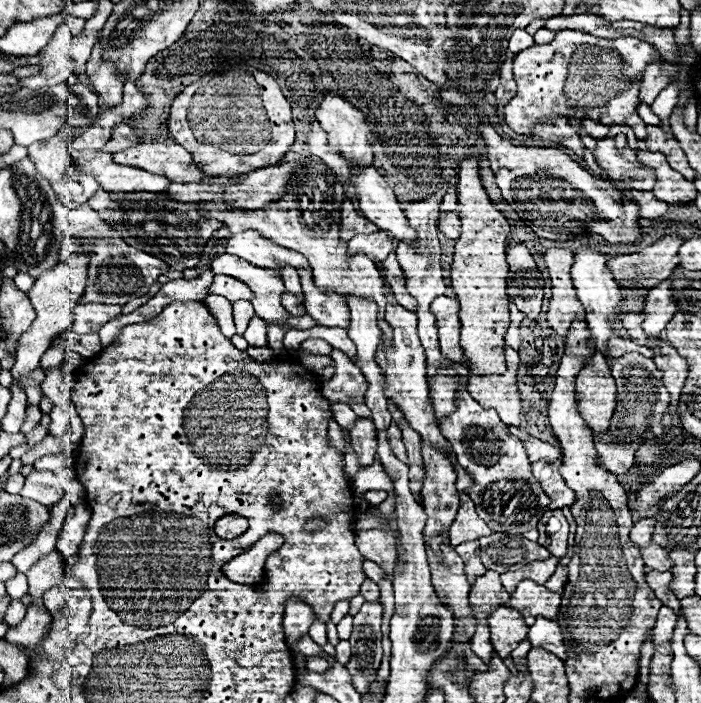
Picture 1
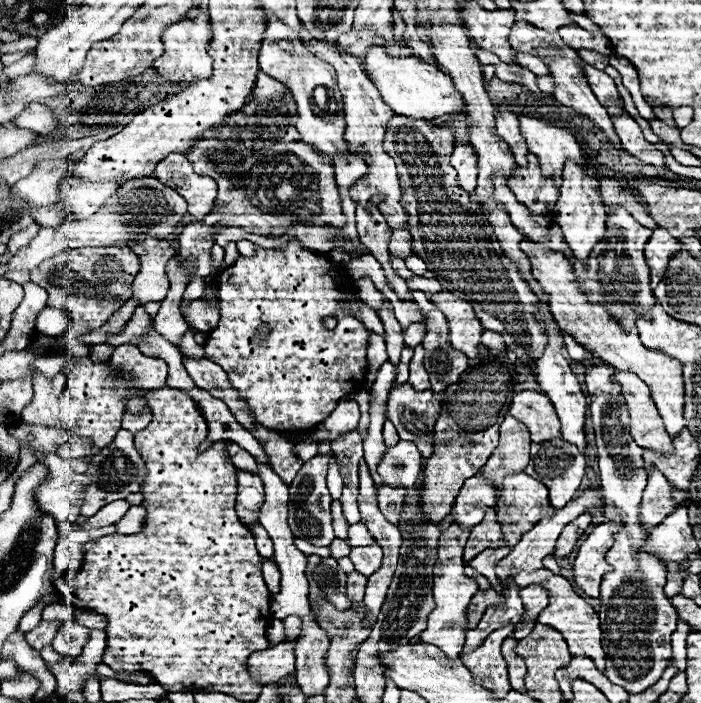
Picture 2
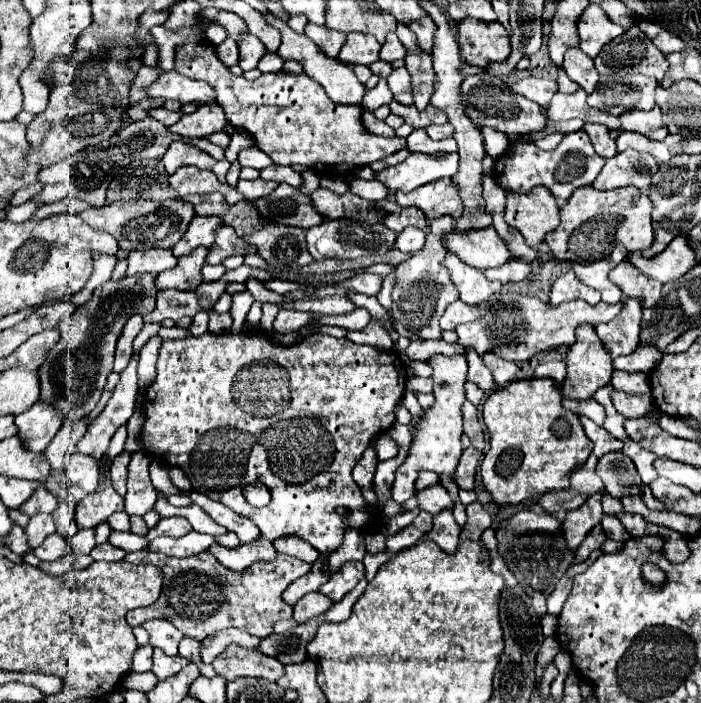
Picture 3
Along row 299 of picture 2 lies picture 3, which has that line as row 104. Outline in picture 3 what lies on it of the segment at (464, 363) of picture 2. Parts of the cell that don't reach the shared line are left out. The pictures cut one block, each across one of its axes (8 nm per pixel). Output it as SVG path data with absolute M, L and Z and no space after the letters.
M398 24L396 28L396 36L398 40L406 46L406 70L412 76L412 98L414 98L414 106L418 110L424 110L430 102L430 96L434 94L434 70L432 70L432 54L424 52L418 42L416 36L410 32L408 26Z

